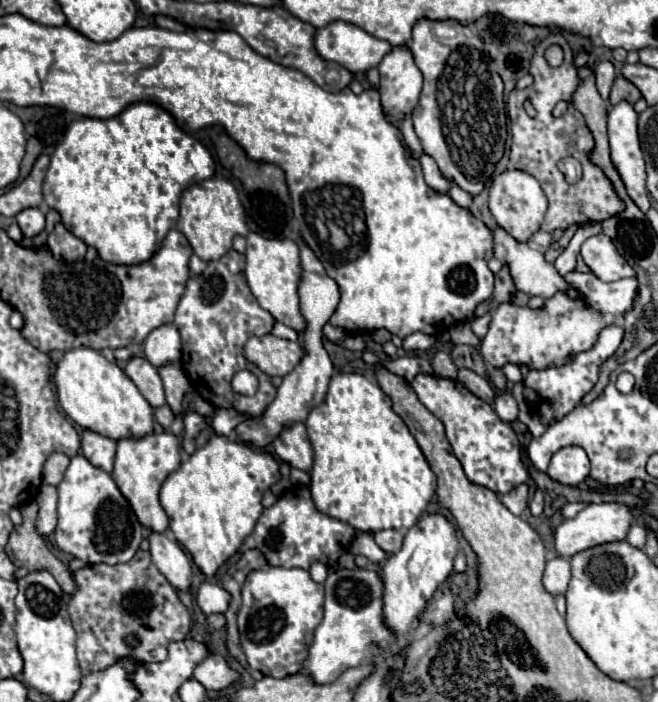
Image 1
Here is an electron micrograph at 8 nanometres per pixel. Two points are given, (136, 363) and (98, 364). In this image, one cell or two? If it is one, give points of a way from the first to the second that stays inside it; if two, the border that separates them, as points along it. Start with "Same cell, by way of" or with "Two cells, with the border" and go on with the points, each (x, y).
Two cells, with the border (123, 367), (126, 375), (132, 379), (134, 385), (138, 387), (140, 393), (142, 393), (146, 401), (153, 408)

